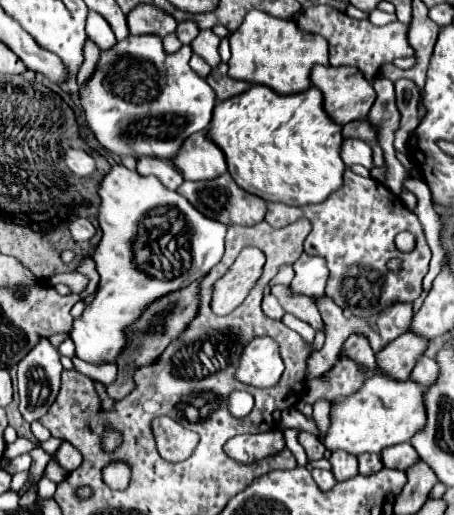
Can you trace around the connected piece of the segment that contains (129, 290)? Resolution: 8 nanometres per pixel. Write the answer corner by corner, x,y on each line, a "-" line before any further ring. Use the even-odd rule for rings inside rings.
122,164
108,172
98,194
102,198
98,216
102,240
92,258
100,274
100,284
94,302
74,320
70,332
76,344
76,356
92,364
116,360
126,346
126,328
148,304
206,276
220,262
226,236
222,222
202,216
184,196
162,186
156,176
140,176
-
154,210
162,210
158,216
176,218
152,218
156,214

